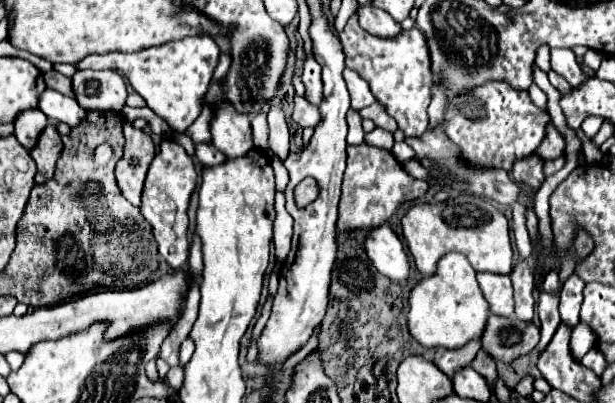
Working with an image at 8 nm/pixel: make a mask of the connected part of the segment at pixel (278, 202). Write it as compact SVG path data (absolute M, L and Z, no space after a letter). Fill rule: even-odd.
M277 191L277 195L275 195L275 229L273 229L277 261L283 261L289 255L291 233L293 233L293 219L285 209L285 195L281 191Z

